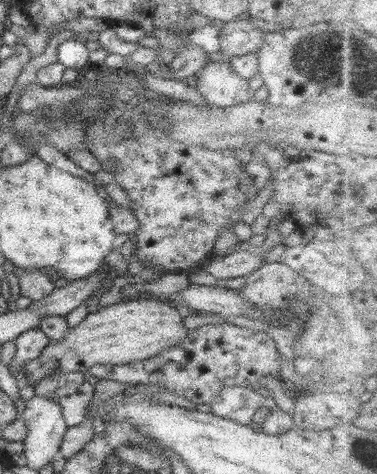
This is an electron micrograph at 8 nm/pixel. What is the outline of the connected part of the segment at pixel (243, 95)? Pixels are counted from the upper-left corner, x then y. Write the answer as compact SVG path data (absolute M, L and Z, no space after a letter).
M212 61L200 68L194 76L198 78L195 88L209 106L233 107L252 99L247 81L231 69L228 61Z

